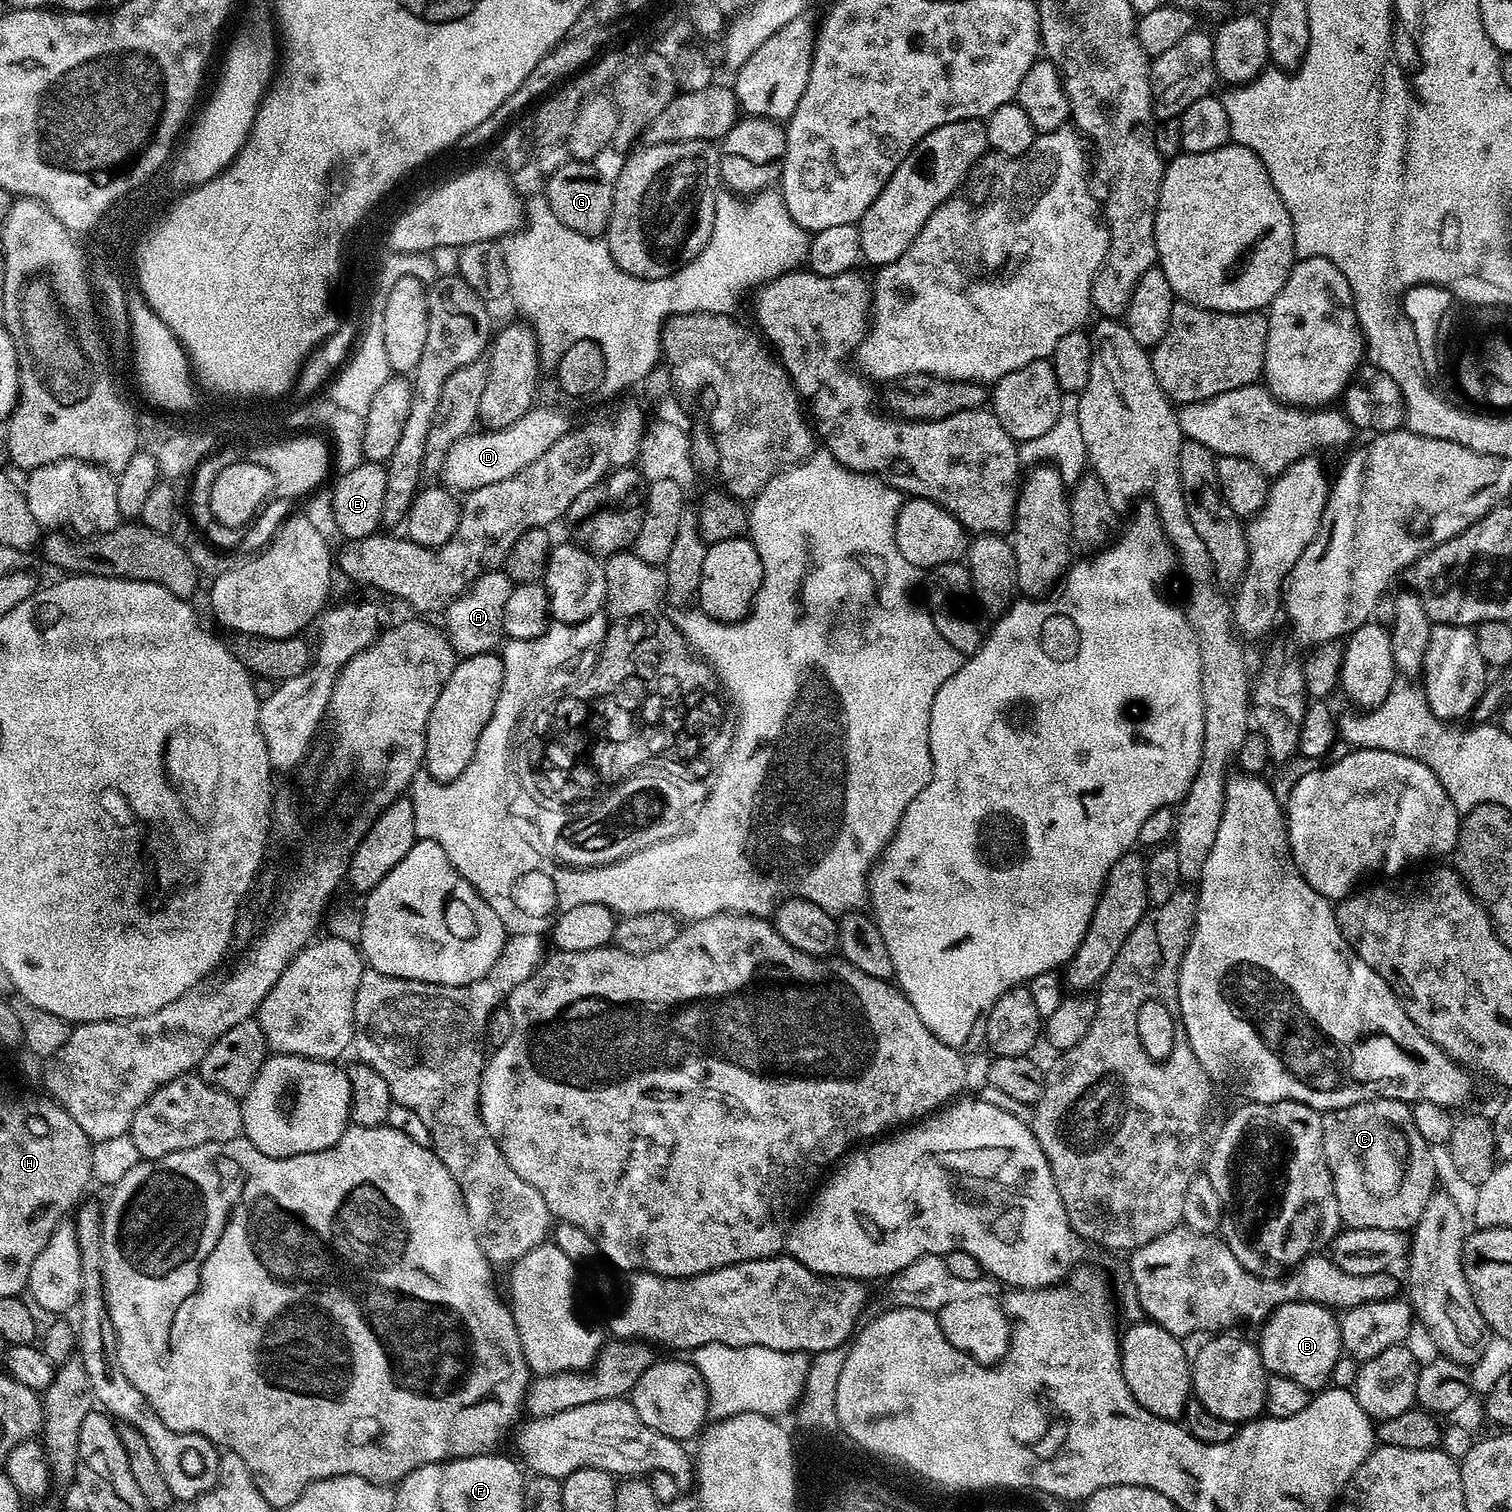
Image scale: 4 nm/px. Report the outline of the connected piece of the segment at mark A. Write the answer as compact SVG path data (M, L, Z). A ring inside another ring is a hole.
M493 570L477 576L471 581L470 590L465 590L448 605L448 628L446 635L457 657L463 658L493 651L504 636L504 607L506 598L510 598L513 583L503 571Z

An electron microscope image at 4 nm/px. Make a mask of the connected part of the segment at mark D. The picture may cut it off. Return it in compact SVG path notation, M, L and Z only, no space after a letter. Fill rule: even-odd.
M540 406L532 407L526 415L518 418L518 422L514 422L505 428L473 431L469 435L458 438L450 446L438 473L439 483L453 493L467 494L482 486L490 486L490 482L502 482L502 478L510 478L514 474L518 474L518 470L530 466L530 462L542 458L542 454L550 446L554 446L554 442L564 435L565 431L566 423L564 424L563 418L558 413L551 412L548 408L540 408Z

